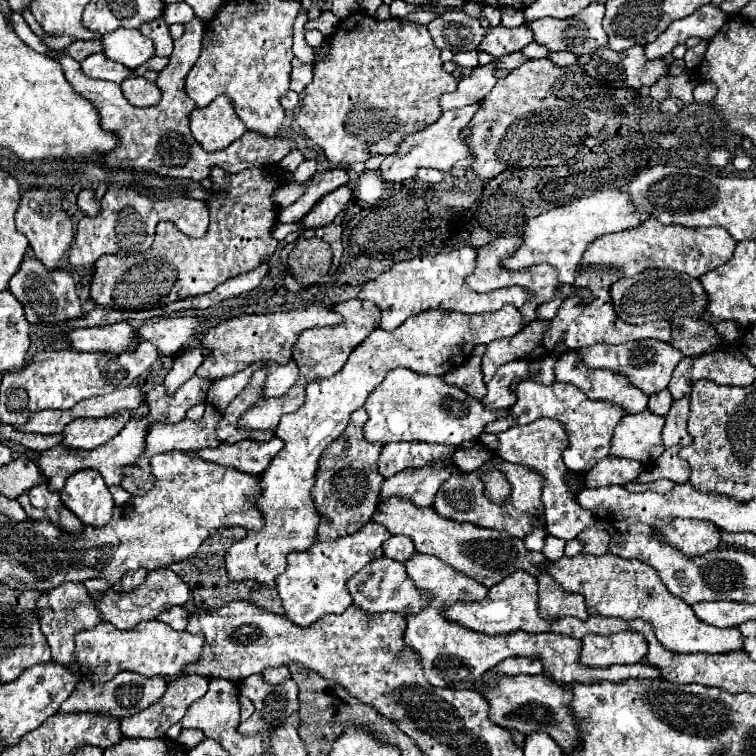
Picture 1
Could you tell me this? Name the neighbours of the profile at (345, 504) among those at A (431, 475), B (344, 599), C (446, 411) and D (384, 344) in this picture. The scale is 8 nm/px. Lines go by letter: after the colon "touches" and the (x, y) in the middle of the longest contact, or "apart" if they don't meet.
A: touches (380, 488)
B: touches (344, 536)
C: touches (363, 429)
D: touches (316, 469)

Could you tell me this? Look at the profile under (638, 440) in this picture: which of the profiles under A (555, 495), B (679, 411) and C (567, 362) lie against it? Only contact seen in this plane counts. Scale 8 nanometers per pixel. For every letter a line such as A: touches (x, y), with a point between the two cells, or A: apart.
A: apart
B: touches (661, 434)
C: touches (637, 412)

